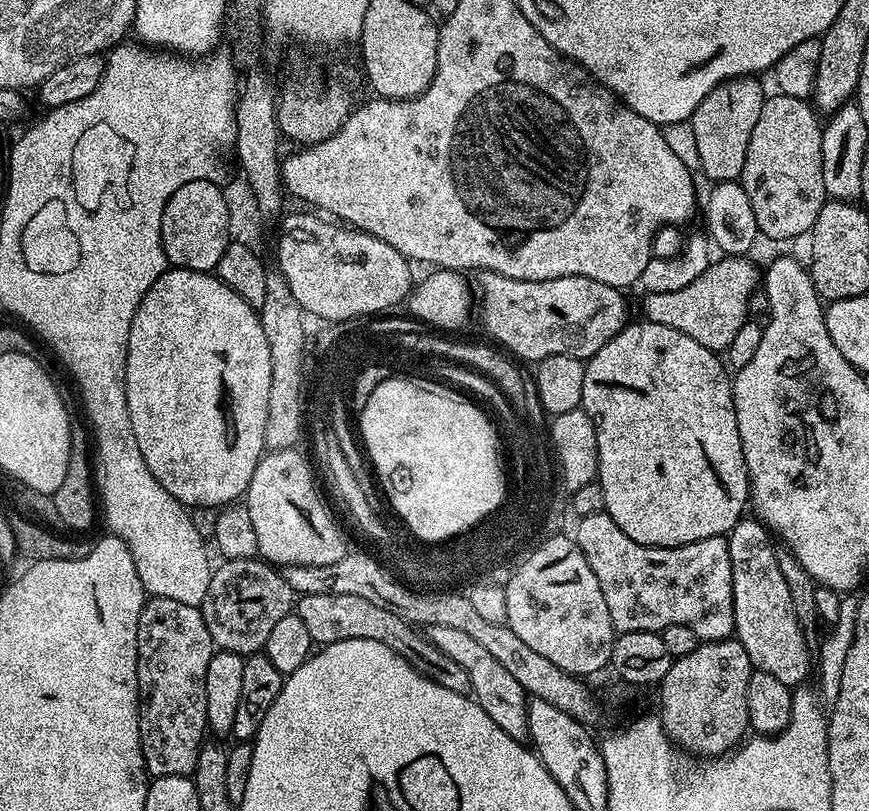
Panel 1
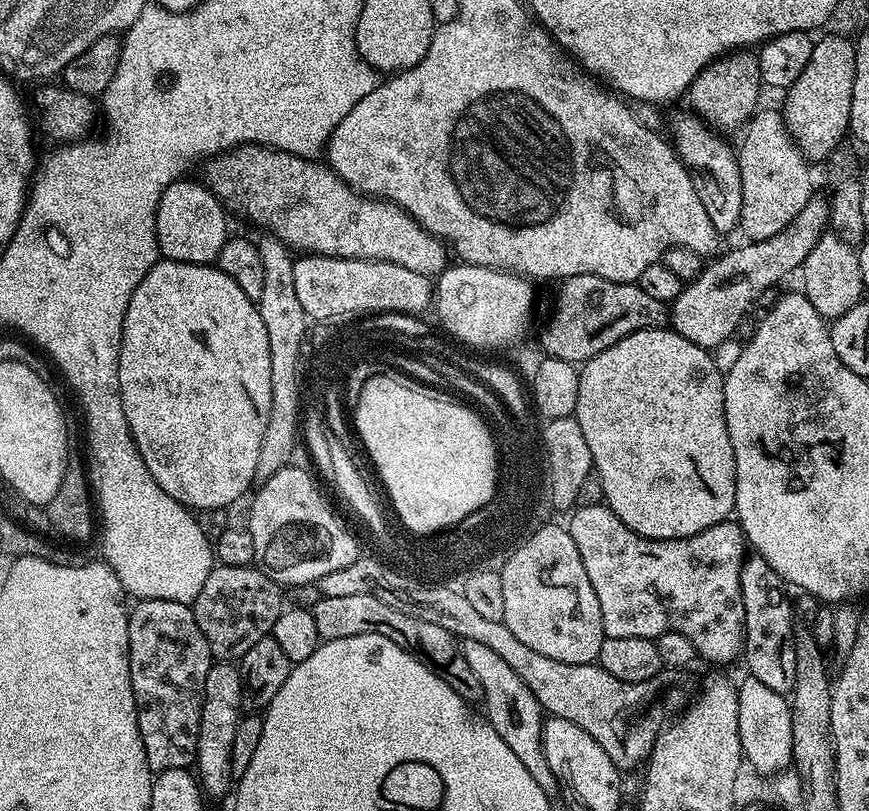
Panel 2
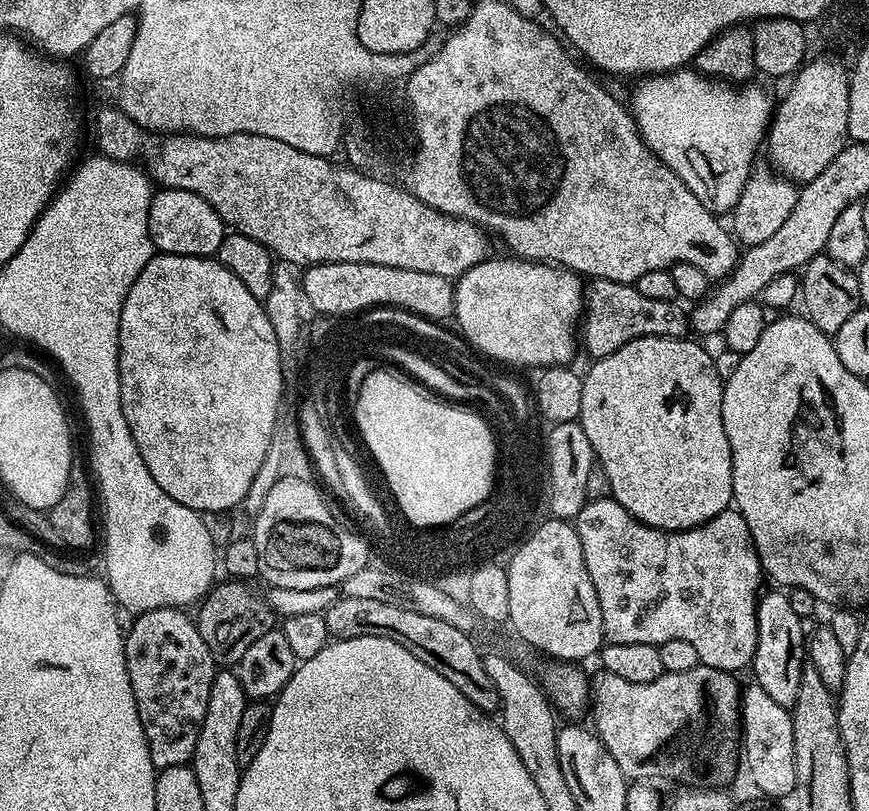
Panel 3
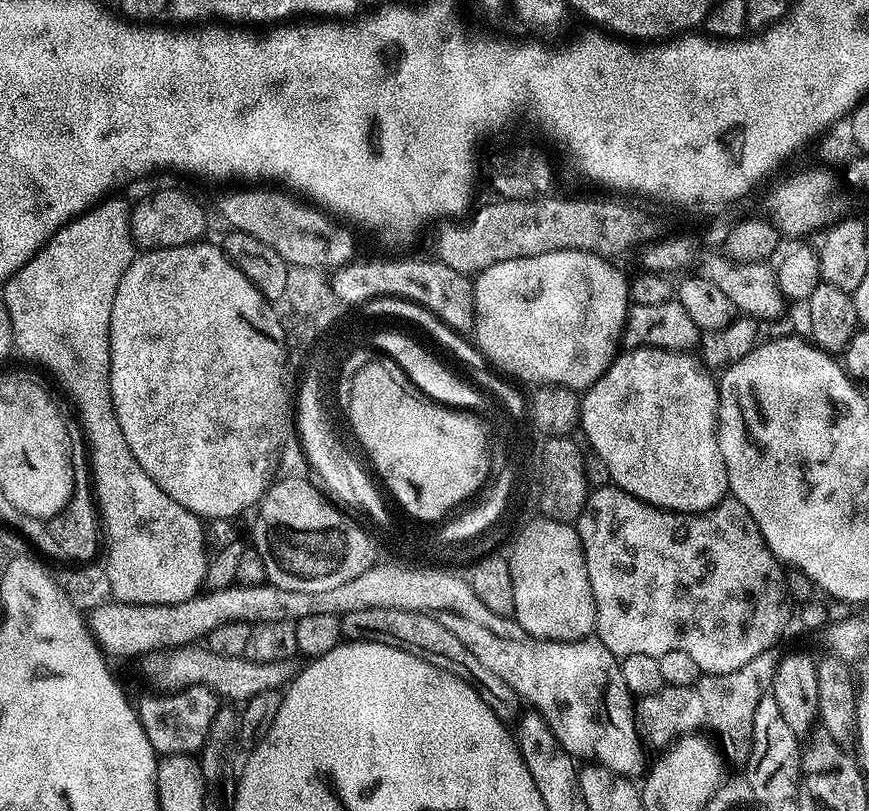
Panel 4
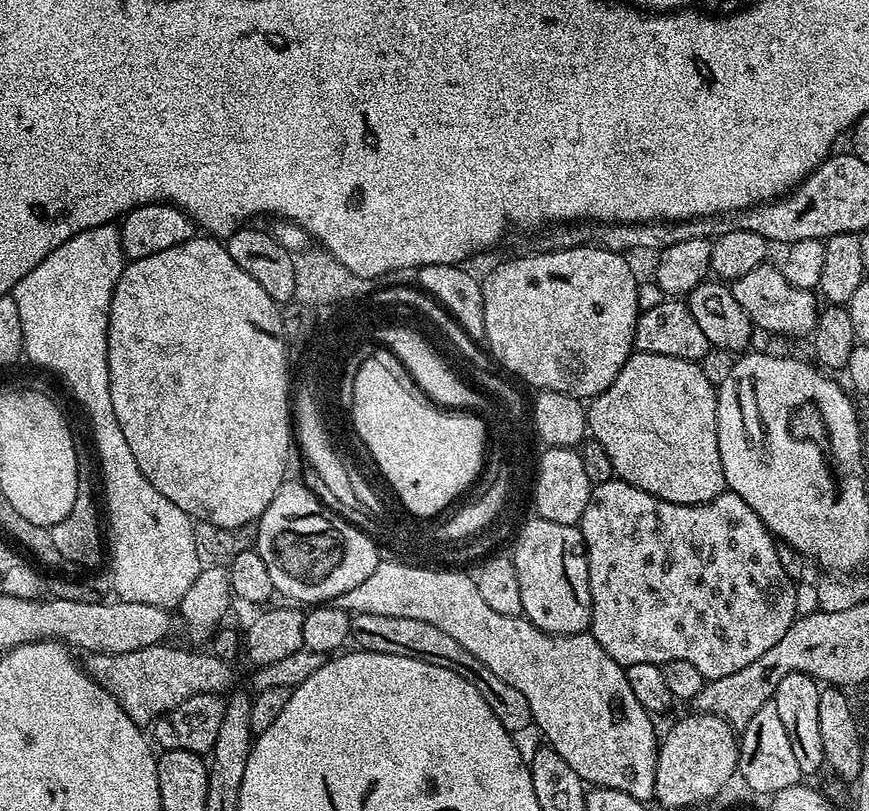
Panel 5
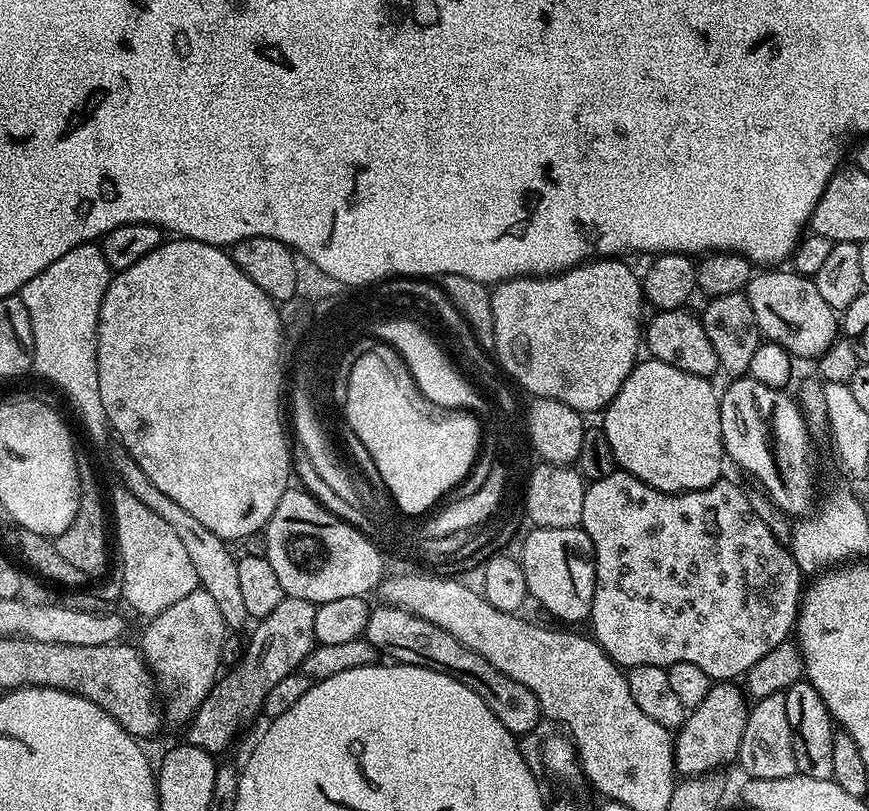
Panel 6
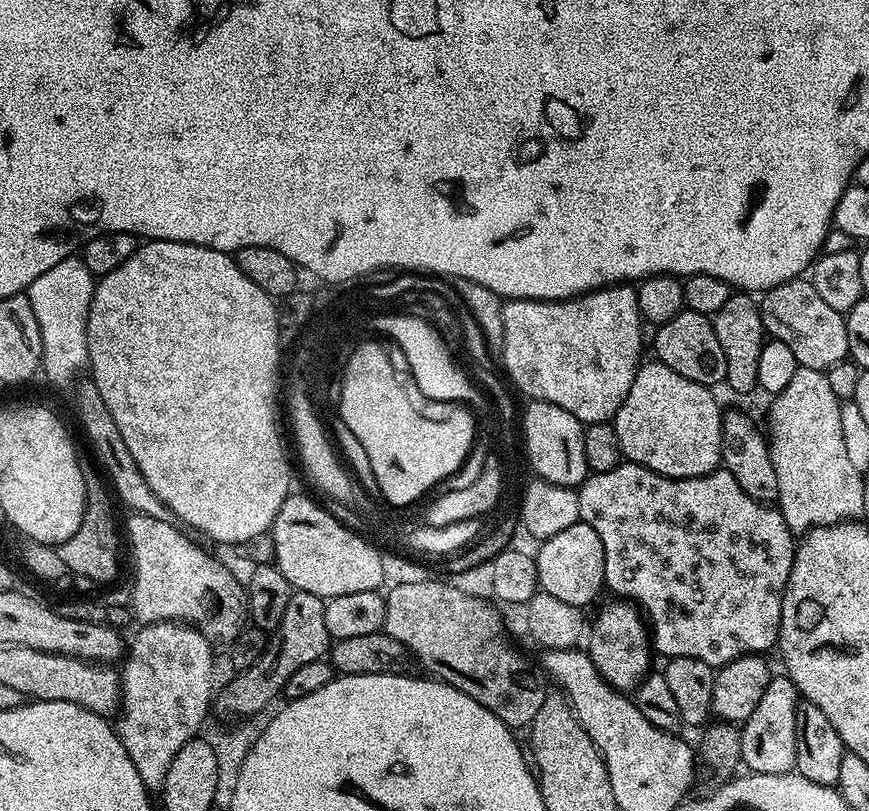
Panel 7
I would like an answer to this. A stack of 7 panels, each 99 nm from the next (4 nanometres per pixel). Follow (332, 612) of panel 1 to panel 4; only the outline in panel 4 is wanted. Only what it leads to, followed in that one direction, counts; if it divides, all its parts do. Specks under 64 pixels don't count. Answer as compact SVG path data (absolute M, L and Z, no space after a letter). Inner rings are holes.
M397 608L350 610L350 614L340 617L340 634L348 642L369 640L375 644L401 648L430 662L430 666L438 666L438 670L446 670L446 674L454 674L454 678L462 678L462 682L470 685L500 720L512 722L521 715L520 695L506 682L502 682L502 678L498 678L494 670L482 666L482 662L478 662L478 658L474 658L474 654L466 650L466 646L462 646L462 642L458 642L458 638L432 616Z

